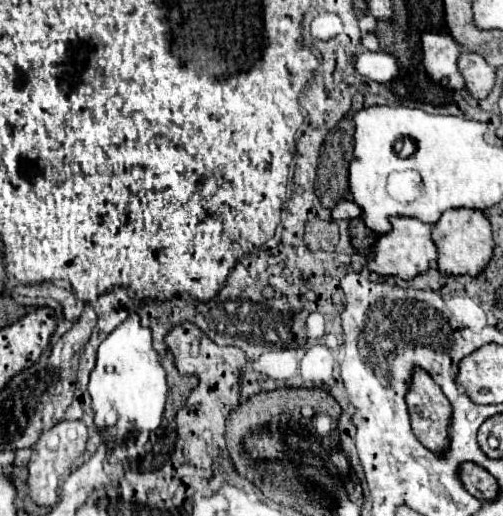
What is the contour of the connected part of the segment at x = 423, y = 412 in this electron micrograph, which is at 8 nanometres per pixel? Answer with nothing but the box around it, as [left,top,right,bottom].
[406,369,452,455]

